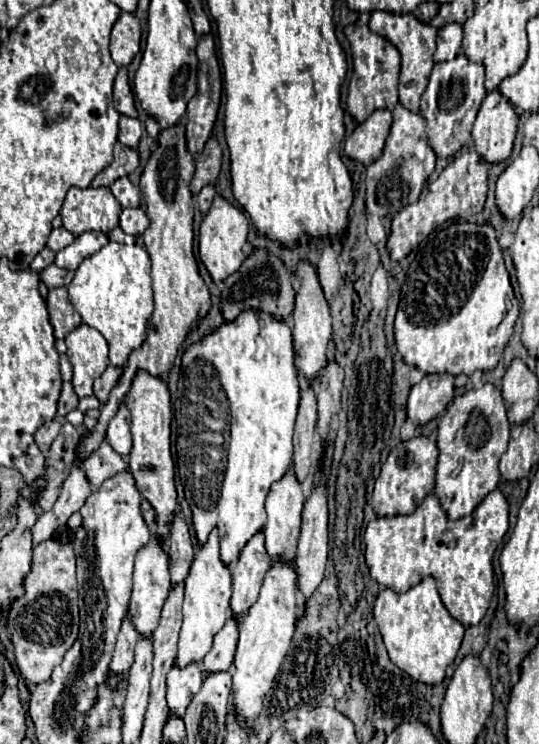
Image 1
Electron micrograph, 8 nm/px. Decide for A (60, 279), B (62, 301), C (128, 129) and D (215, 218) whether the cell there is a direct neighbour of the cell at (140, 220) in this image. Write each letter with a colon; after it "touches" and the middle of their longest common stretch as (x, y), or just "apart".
A: apart
B: apart
C: apart
D: apart

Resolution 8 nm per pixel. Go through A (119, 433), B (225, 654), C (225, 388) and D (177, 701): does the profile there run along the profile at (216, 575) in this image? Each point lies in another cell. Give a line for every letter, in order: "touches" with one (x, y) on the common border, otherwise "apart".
A: apart
B: touches (212, 640)
C: touches (219, 545)
D: touches (186, 666)

